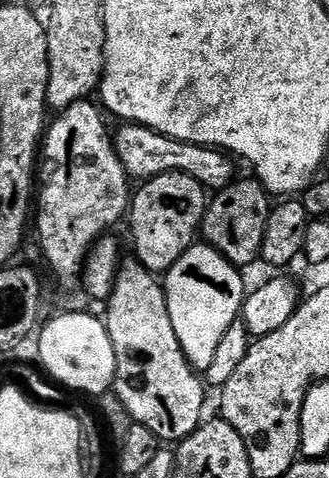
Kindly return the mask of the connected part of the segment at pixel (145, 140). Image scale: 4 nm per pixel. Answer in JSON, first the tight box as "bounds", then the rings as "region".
{"bounds":[113,123,239,193],"region":[[[138,123],[121,125],[121,128],[115,131],[113,148],[117,150],[117,161],[125,174],[137,181],[154,179],[156,175],[168,171],[181,171],[185,175],[195,177],[195,181],[199,181],[202,187],[216,193],[232,185],[239,175],[236,167],[238,164],[226,152],[215,147],[200,147],[197,143],[184,143],[160,135],[150,127],[140,127]]]}

